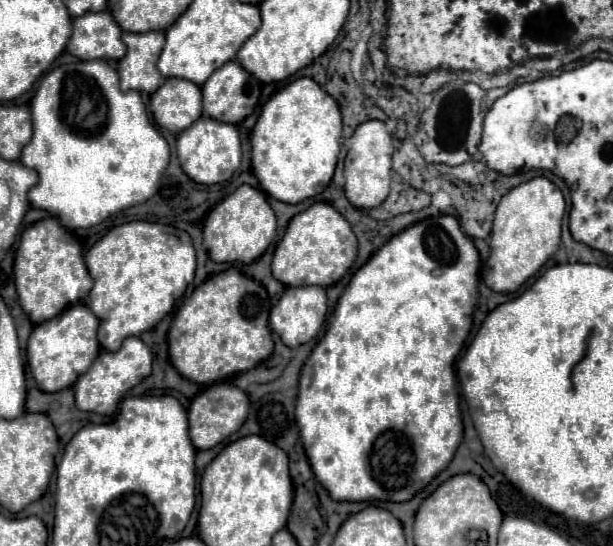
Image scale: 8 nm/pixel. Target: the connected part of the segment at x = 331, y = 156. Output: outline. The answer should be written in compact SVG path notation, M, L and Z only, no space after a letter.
M301 77L285 85L279 93L275 93L267 101L251 133L251 165L263 191L273 199L291 205L323 193L335 173L337 155L341 149L341 131L343 131L343 123L341 123L339 105L313 79Z

